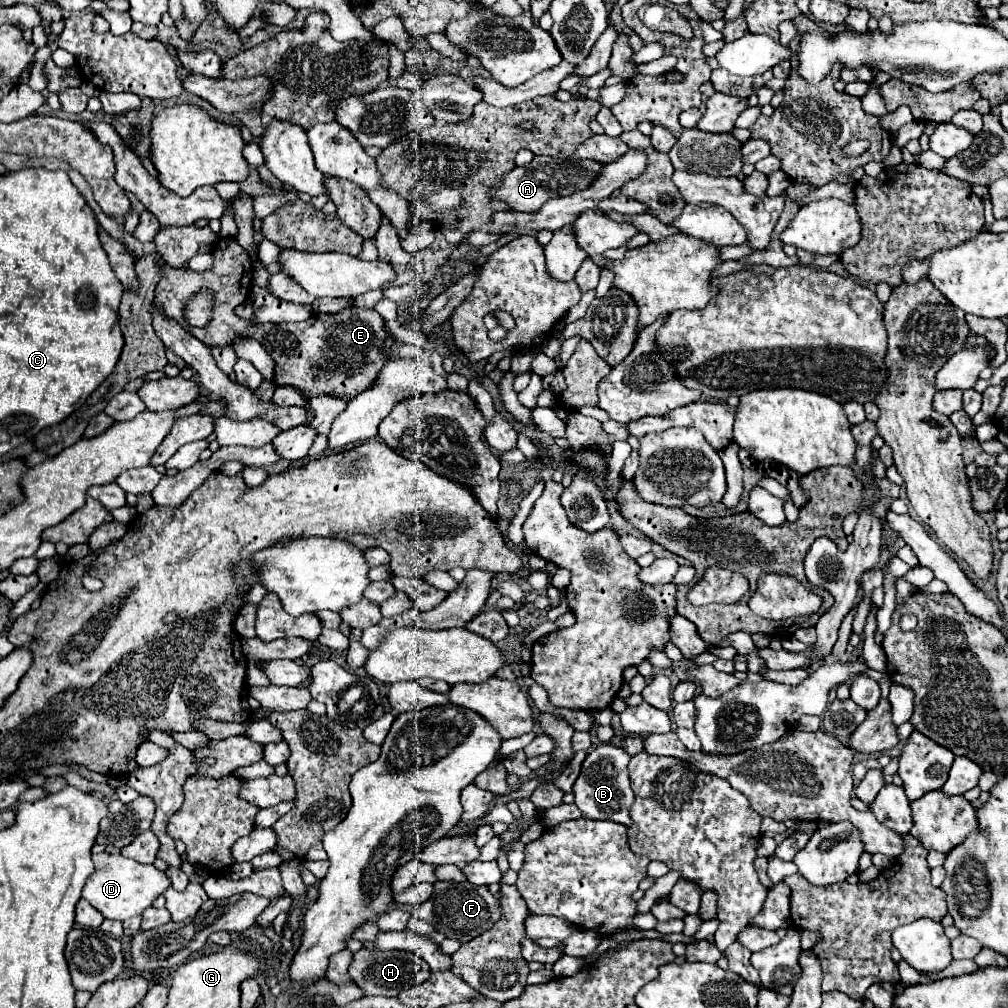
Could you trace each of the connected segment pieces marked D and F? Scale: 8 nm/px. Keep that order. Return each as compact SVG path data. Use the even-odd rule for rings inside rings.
M109 852L95 854L93 862L95 870L87 878L83 896L105 918L111 920L127 920L131 916L141 916L143 910L147 910L157 900L157 896L161 896L171 886L165 872L161 872L153 864L141 864L131 858L125 858L123 854L109 854Z
M435 882L433 896L417 908L417 916L425 922L435 924L441 932L445 932L447 938L457 938L461 942L469 942L471 938L483 934L489 930L501 916L501 902L489 892L487 886L471 886L469 882L457 884L457 882Z

